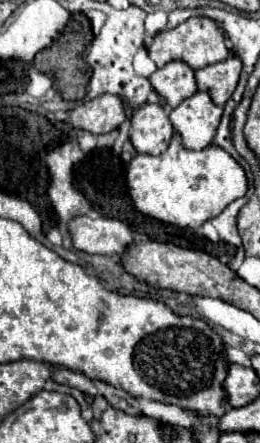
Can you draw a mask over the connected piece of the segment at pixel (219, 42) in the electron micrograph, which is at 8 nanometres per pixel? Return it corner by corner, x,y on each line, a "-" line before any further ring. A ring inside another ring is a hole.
190,18
184,24
172,28
172,30
164,30
164,32
156,34
152,44
148,46
148,56
156,62
158,68
162,68
164,64
168,64
172,60
182,60
192,70
198,70
198,68
226,60
228,48
226,48
226,42
224,42
224,32
220,32
220,28
216,28
216,24
212,24
212,20

